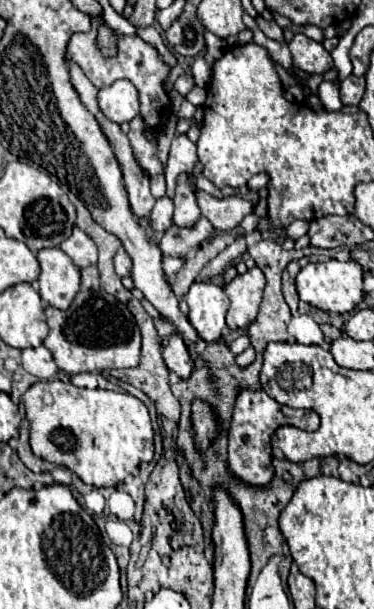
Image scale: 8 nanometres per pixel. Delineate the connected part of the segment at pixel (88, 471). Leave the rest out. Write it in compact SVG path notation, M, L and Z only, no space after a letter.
M41 380L23 394L35 456L65 466L91 486L117 486L143 460L153 460L153 428L141 400L125 392L77 388L71 382Z

